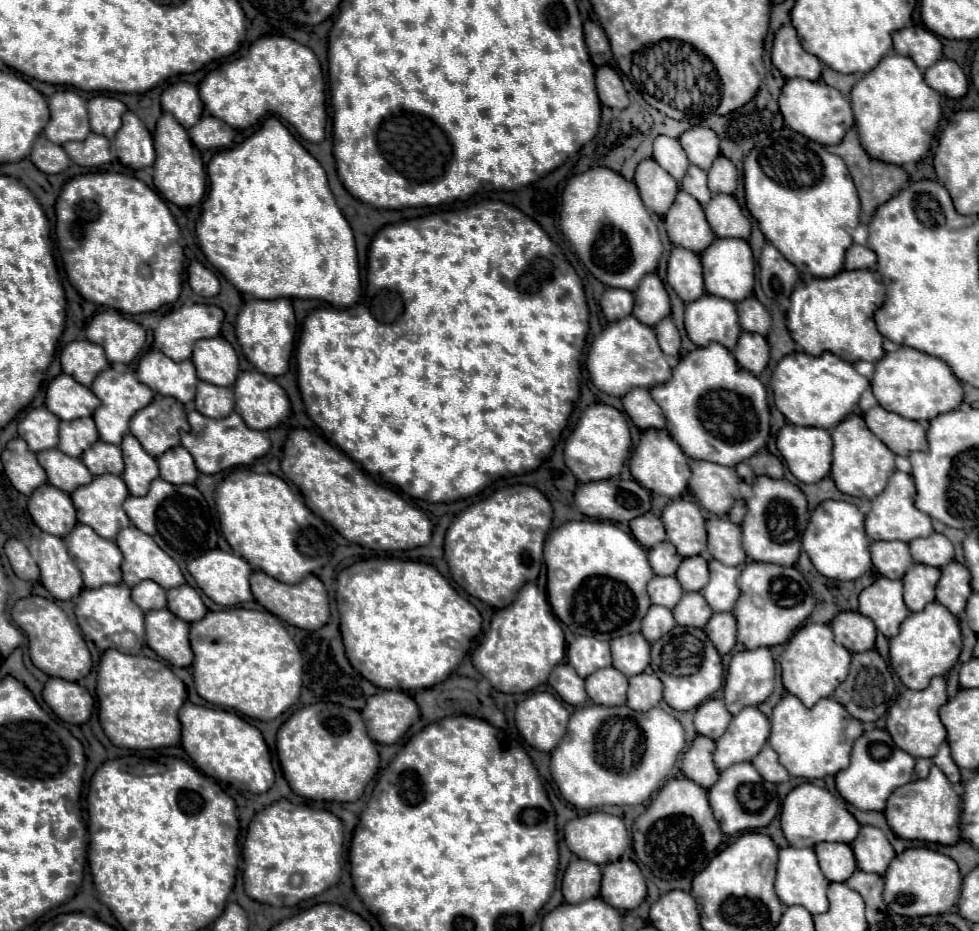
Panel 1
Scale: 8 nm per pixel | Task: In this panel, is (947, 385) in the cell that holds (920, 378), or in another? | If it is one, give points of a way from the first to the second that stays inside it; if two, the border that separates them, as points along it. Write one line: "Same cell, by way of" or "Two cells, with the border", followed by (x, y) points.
Same cell, by way of (941, 378)

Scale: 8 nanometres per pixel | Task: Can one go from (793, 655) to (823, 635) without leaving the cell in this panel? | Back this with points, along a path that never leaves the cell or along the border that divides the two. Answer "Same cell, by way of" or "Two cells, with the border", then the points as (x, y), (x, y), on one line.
Same cell, by way of (792, 654), (815, 631)

